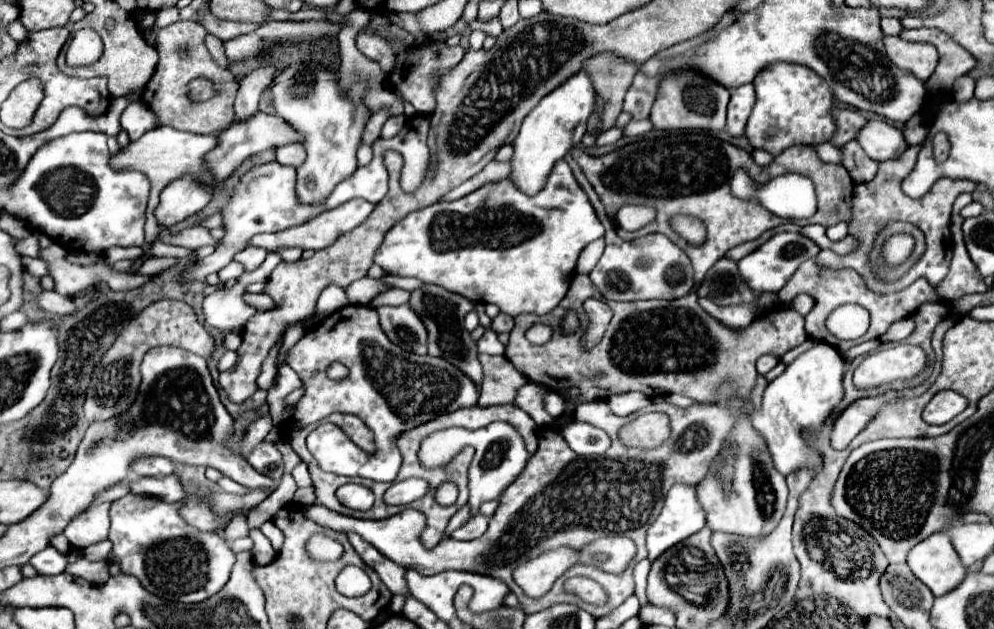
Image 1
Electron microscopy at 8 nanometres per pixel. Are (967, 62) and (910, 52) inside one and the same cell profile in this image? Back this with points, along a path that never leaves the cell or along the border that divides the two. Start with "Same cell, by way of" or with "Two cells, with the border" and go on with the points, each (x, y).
Two cells, with the border (901, 36), (906, 41), (909, 42), (927, 43), (934, 45), (938, 50), (938, 65), (930, 79), (928, 79), (928, 81), (926, 81), (925, 83)

